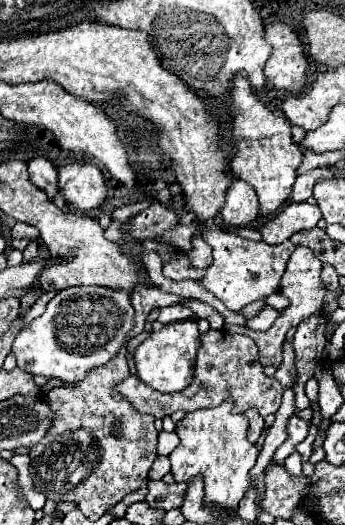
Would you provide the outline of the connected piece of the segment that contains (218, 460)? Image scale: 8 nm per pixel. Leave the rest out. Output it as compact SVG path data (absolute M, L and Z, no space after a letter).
M222 401L218 407L210 409L196 409L194 413L186 413L186 417L176 423L176 435L180 437L180 445L170 453L172 461L172 473L176 481L188 481L190 477L202 473L204 475L204 501L214 503L222 509L236 509L240 499L244 497L246 489L250 487L250 469L256 463L258 449L246 439L248 419L244 413L232 413L234 401Z

